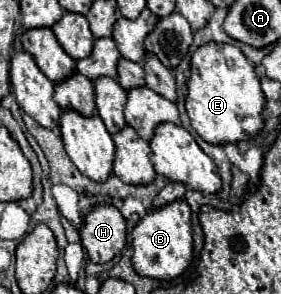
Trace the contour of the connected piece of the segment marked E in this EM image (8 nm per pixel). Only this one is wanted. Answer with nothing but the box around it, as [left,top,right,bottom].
[185,42,265,144]

